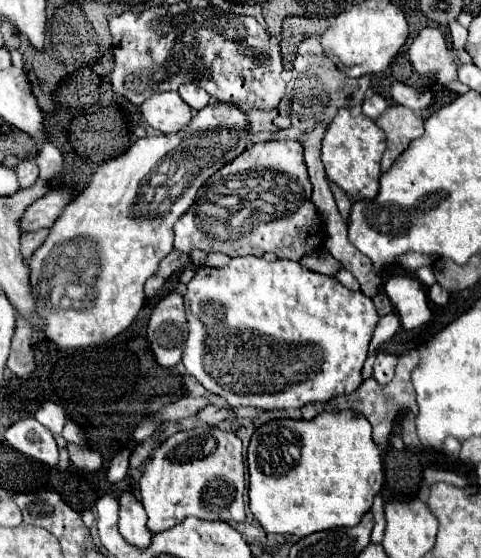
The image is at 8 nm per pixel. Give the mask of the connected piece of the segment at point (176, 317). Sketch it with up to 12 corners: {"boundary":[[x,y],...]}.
{"boundary":[[181,293],[155,305],[147,339],[159,365],[175,367],[187,341]]}

